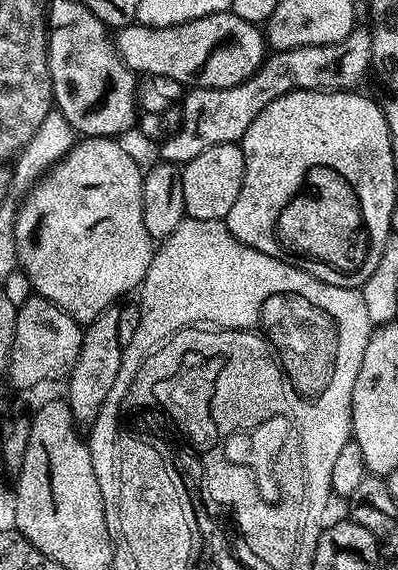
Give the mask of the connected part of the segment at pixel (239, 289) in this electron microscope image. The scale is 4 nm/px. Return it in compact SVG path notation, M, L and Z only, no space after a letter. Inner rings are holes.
M185 218L177 230L173 230L173 234L169 234L154 249L149 270L137 289L141 322L137 322L137 331L131 341L123 346L121 370L117 370L117 379L113 381L113 387L86 437L87 449L93 458L93 474L97 474L97 486L101 486L105 522L113 538L118 537L121 530L121 469L117 462L117 438L121 434L119 407L124 407L129 386L133 378L137 378L137 370L145 358L166 344L182 328L214 326L219 330L254 329L259 322L263 297L280 289L291 289L291 292L307 290L307 296L315 296L315 300L319 300L323 308L335 313L339 320L345 318L341 326L347 332L349 345L353 346L353 350L347 348L347 356L355 356L353 370L361 370L361 358L365 358L365 346L369 346L373 325L369 322L365 298L360 289L326 284L284 260L261 254L261 250L241 243L221 220Z

